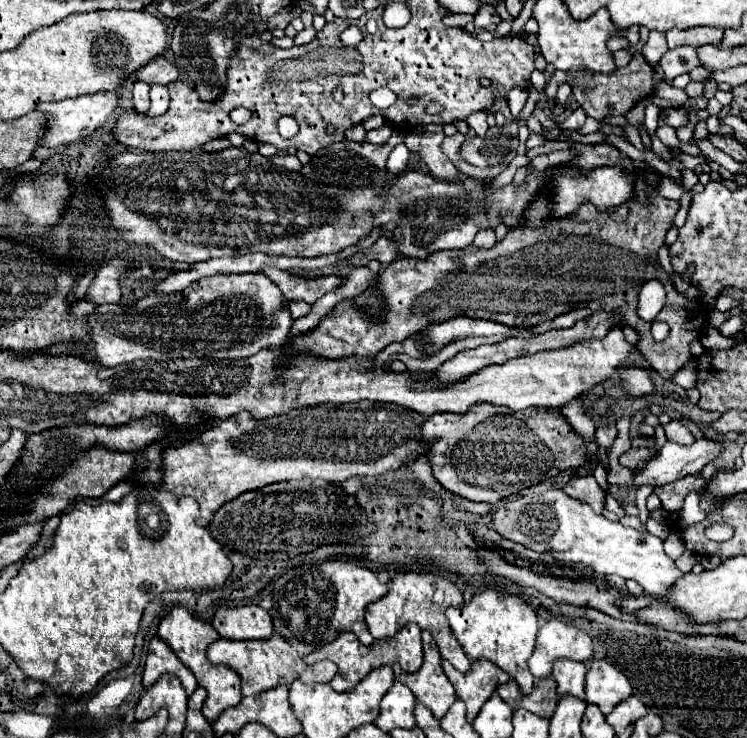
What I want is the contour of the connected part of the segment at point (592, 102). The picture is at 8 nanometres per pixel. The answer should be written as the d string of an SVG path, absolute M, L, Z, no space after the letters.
M636 53L628 66L618 68L616 72L610 72L608 76L600 76L600 72L566 72L568 84L572 86L574 100L590 118L602 120L606 116L622 116L630 108L634 108L640 100L654 94L654 82L652 82L652 66L644 60L641 53Z

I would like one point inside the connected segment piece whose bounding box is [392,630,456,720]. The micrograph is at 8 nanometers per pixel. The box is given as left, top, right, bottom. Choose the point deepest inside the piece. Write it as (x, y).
(430, 686)

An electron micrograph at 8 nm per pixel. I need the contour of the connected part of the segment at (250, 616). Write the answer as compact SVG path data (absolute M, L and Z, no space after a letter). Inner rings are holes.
M236 606L218 608L212 626L222 638L230 640L266 640L272 636L272 618L260 606Z

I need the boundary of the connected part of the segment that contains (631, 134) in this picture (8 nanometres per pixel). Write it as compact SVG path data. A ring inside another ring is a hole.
M622 125L622 129L626 134L627 140L634 145L638 150L645 151L646 148L642 143L639 131L630 125Z

